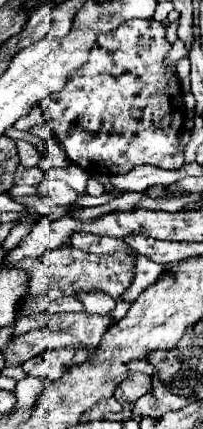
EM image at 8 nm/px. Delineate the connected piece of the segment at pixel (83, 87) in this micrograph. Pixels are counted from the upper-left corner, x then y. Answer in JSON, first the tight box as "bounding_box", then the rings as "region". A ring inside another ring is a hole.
{"bounding_box":[40,19,184,169],"region":[[[132,19],[120,25],[116,31],[100,35],[96,45],[90,51],[90,59],[74,71],[66,87],[54,95],[42,99],[40,107],[44,111],[44,119],[48,121],[50,133],[62,143],[98,143],[110,155],[116,151],[118,155],[126,155],[126,169],[134,165],[154,165],[166,169],[178,169],[184,165],[184,147],[180,141],[184,127],[184,91],[180,87],[180,79],[176,75],[174,65],[164,65],[164,59],[170,51],[170,43],[166,39],[166,27],[154,19]]]}

